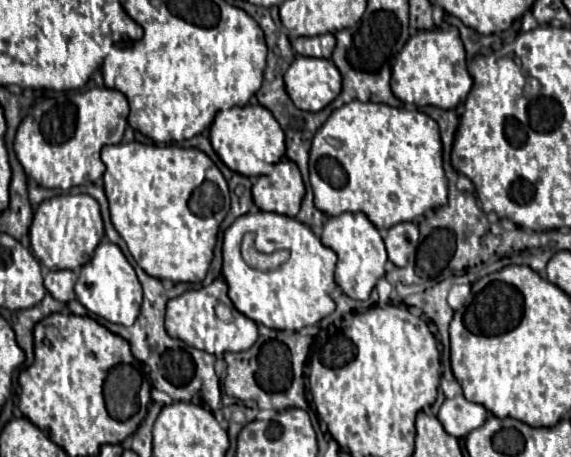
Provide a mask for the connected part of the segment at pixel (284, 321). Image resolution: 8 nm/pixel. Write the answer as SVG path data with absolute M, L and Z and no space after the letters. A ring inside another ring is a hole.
M256 211L238 217L224 233L222 255L224 255L222 275L230 287L228 297L232 299L234 307L252 321L262 323L270 329L300 331L302 327L314 325L334 311L334 301L330 293L336 289L334 283L336 253L330 247L322 245L320 239L312 233L312 229L294 217L268 211ZM248 231L256 233L258 251L270 253L272 249L288 249L290 259L284 265L280 265L280 269L274 271L250 269L240 255L240 243L244 233Z

